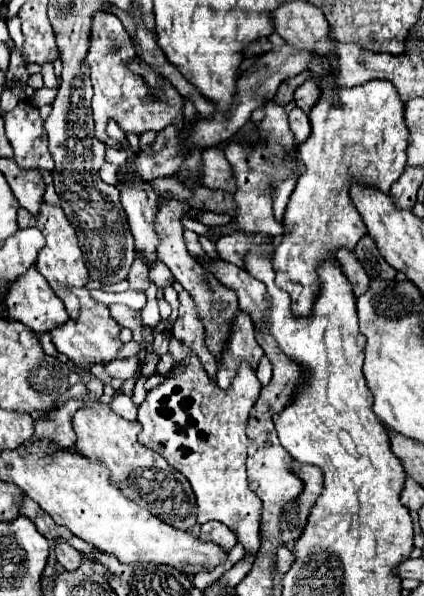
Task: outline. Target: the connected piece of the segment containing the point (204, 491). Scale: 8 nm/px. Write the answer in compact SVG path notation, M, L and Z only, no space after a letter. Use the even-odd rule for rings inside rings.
M190 355L188 363L174 371L172 377L168 377L162 385L148 391L144 403L138 411L138 421L142 425L140 431L140 443L148 449L160 453L168 465L172 465L176 471L180 471L192 485L192 491L196 495L198 503L198 524L208 521L220 521L224 523L232 533L236 533L238 543L244 545L244 555L254 555L260 547L260 499L248 489L246 481L246 449L248 449L248 437L246 437L246 425L248 425L248 413L254 407L258 395L260 395L260 381L256 373L244 363L240 363L240 371L232 383L230 391L220 391L218 385L214 385L208 375L204 373L198 357Z

